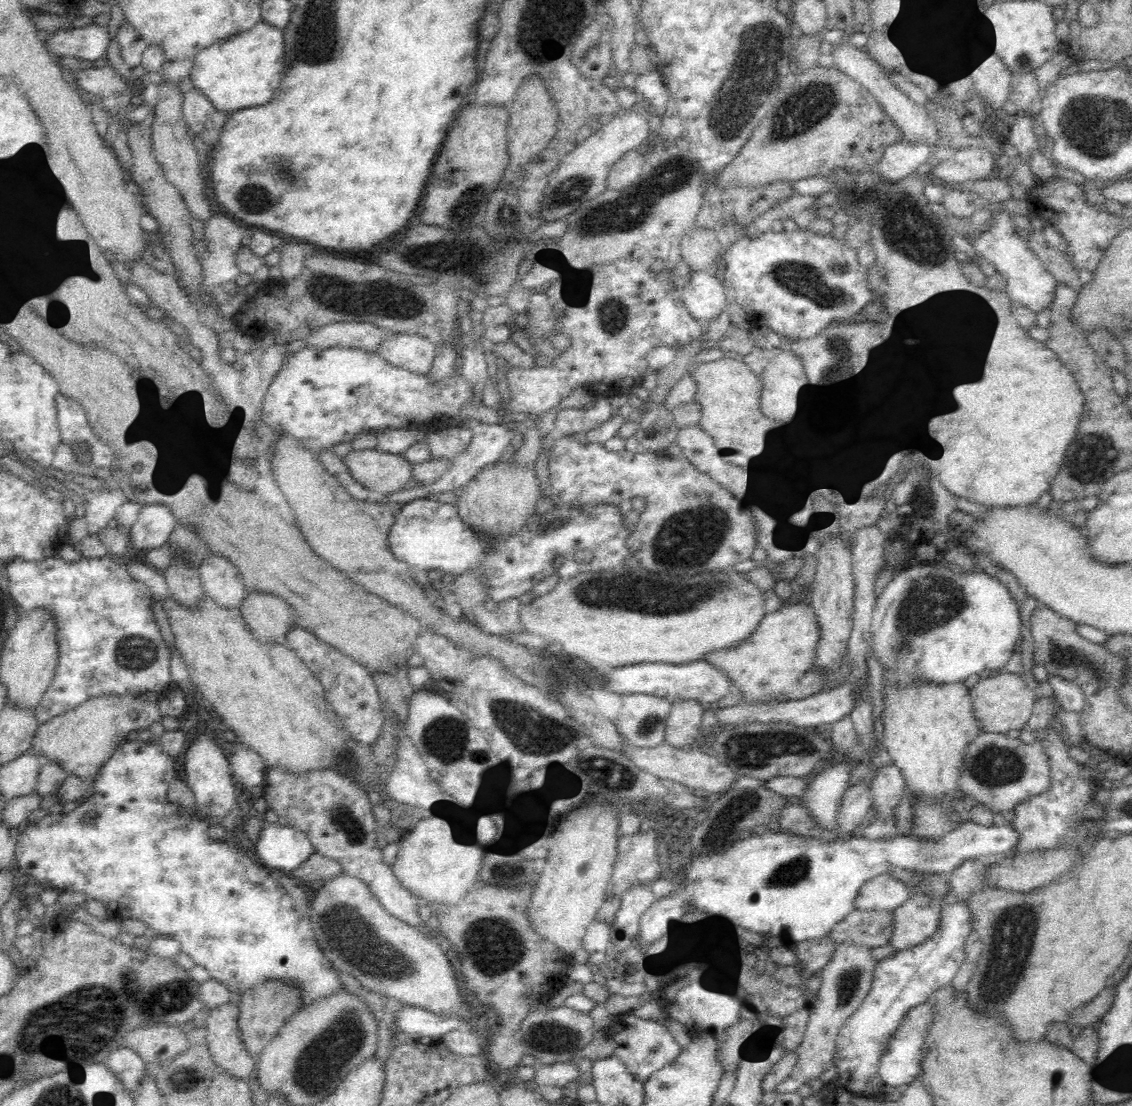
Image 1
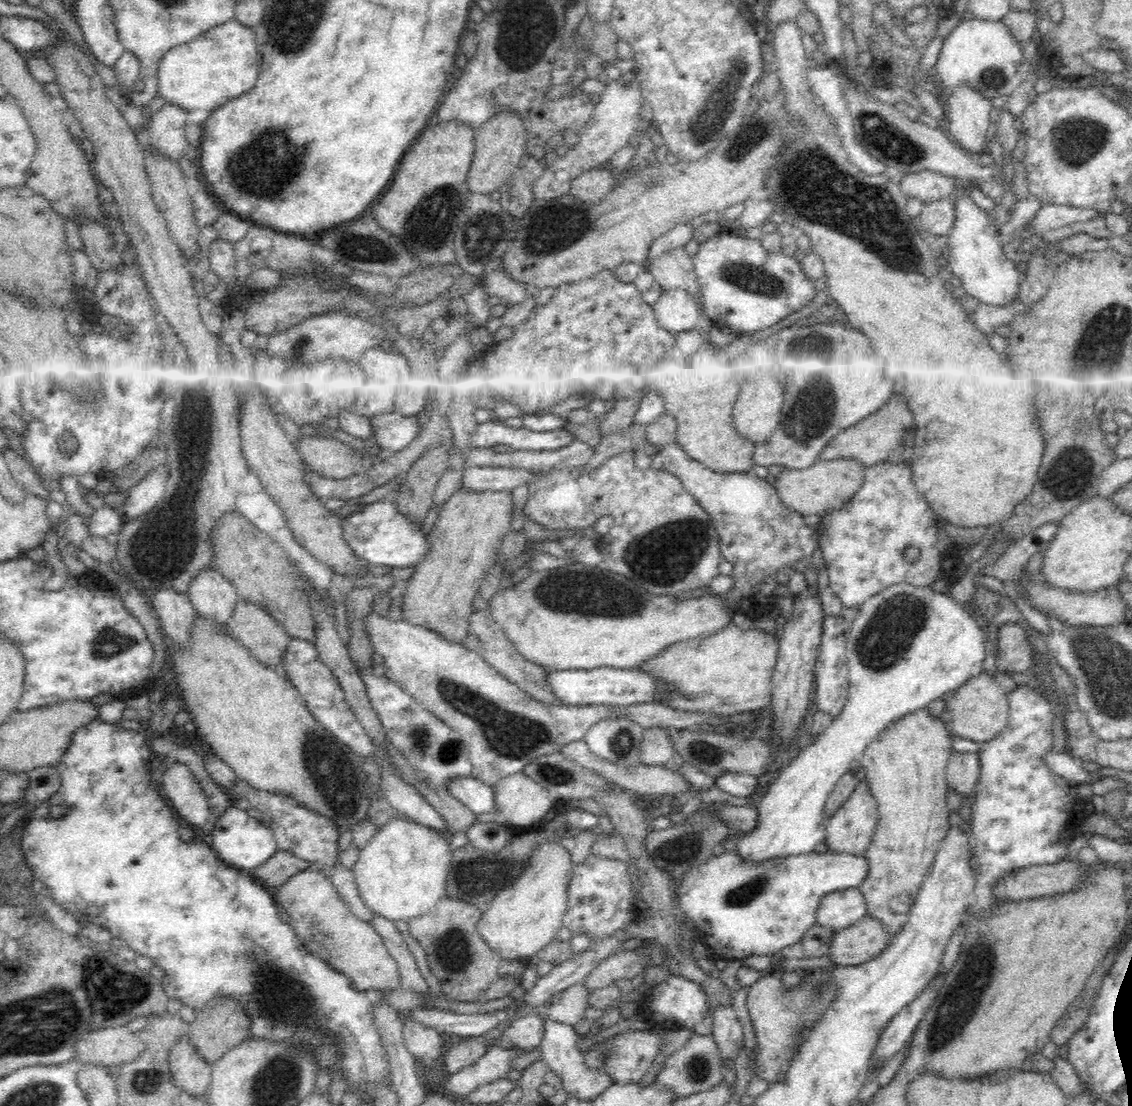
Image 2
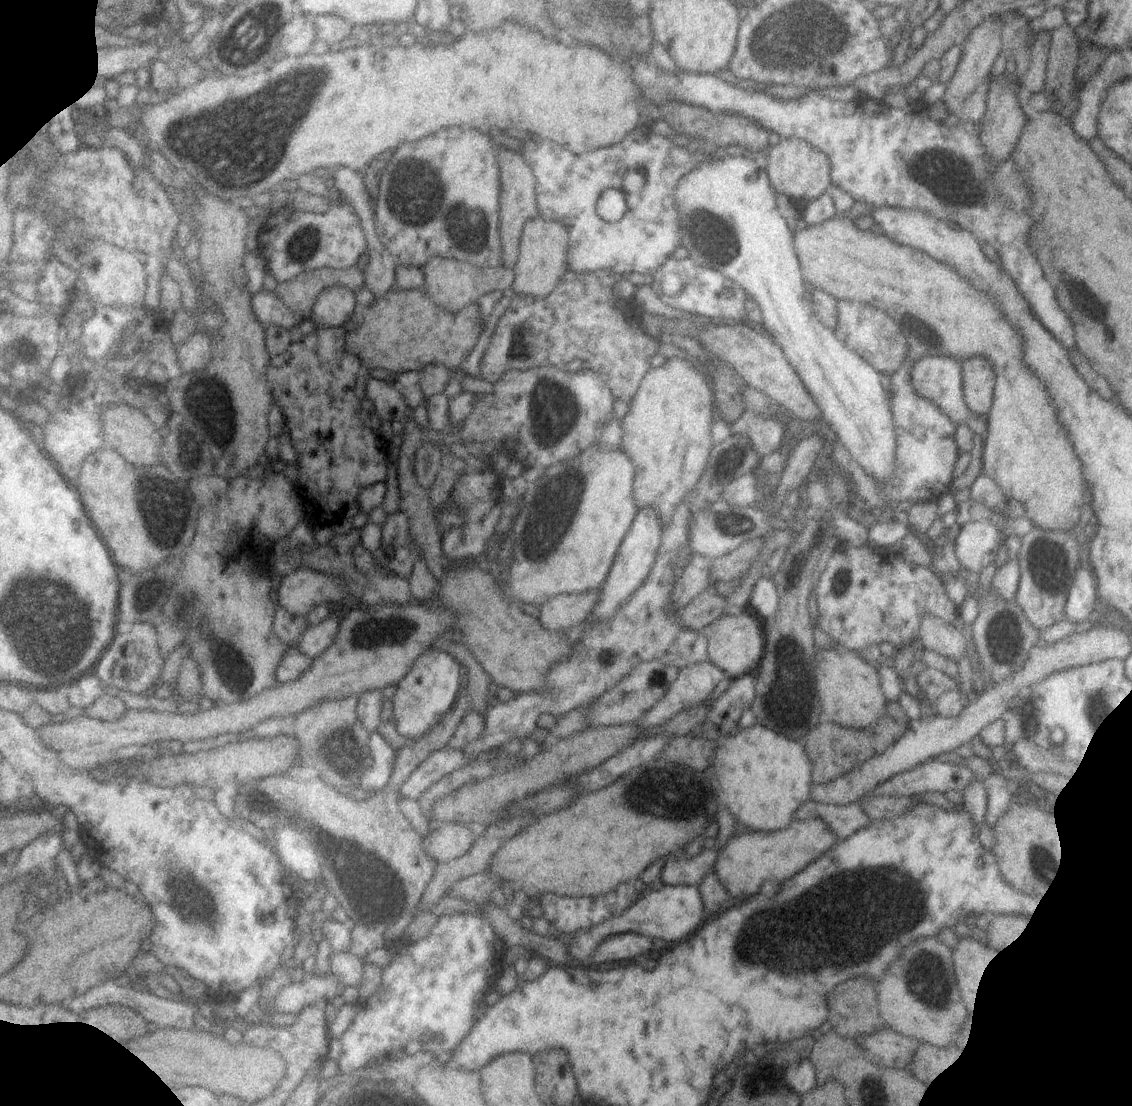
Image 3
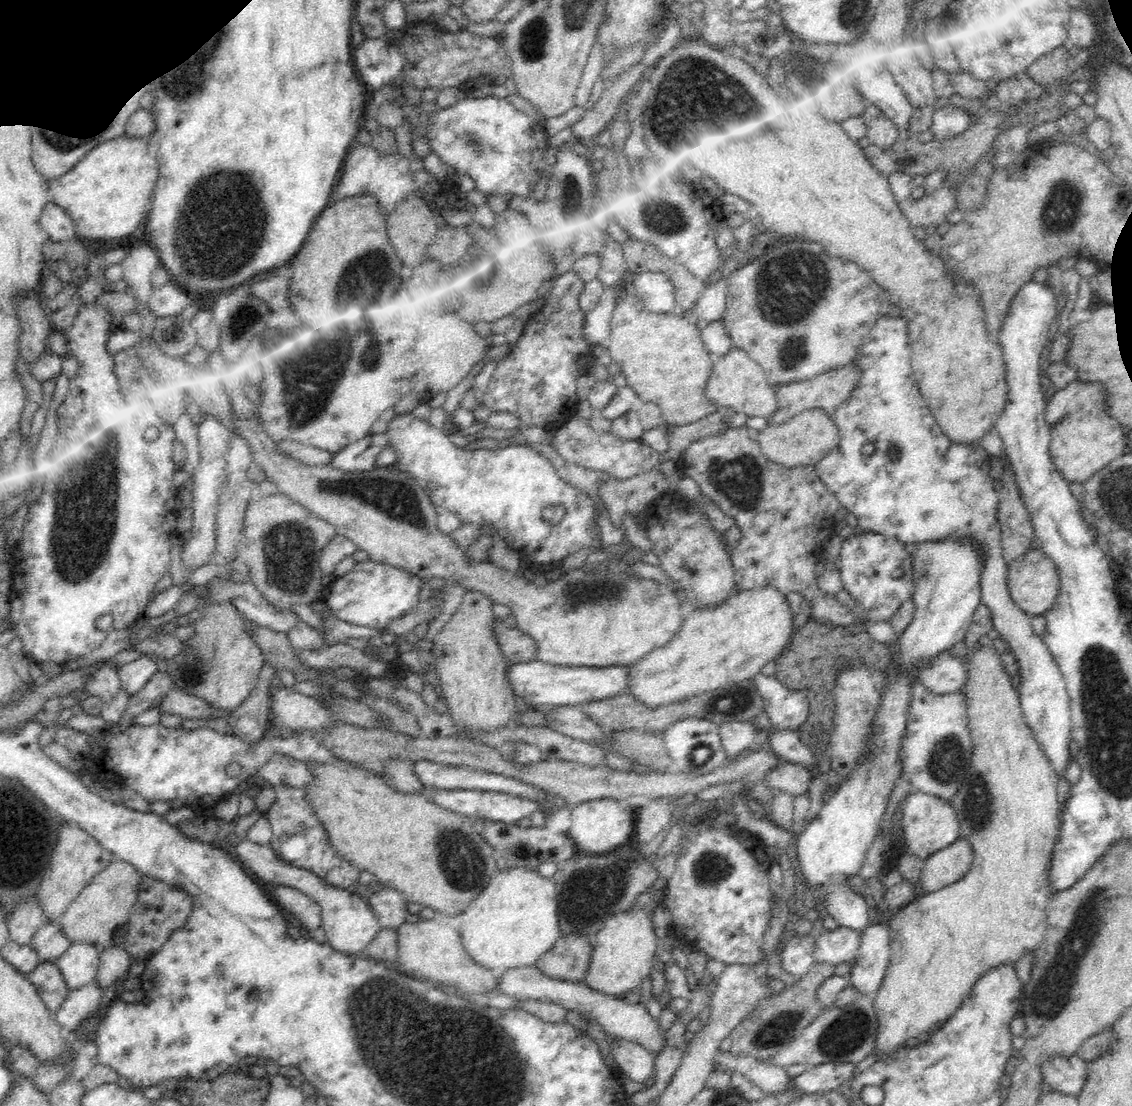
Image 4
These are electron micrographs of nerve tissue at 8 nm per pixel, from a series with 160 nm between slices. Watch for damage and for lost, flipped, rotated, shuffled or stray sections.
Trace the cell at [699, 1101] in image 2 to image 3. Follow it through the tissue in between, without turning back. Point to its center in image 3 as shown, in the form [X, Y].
[1080, 600]

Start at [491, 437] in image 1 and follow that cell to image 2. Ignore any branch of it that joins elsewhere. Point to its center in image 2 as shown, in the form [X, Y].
[495, 435]

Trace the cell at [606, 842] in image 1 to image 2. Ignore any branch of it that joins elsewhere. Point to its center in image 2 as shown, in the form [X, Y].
[526, 916]

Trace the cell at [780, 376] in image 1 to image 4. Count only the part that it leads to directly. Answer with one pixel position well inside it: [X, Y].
[737, 382]

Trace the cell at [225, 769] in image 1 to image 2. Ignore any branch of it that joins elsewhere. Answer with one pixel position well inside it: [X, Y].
[190, 802]

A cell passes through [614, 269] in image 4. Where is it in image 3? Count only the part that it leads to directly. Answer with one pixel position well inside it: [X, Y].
[267, 305]

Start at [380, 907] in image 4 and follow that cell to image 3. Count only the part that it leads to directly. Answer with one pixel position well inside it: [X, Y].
[691, 870]

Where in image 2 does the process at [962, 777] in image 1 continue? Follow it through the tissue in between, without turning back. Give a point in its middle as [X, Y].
[963, 769]

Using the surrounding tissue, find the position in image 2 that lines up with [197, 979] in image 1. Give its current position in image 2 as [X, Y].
[166, 971]

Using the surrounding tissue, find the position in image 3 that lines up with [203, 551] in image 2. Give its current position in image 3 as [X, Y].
[385, 842]

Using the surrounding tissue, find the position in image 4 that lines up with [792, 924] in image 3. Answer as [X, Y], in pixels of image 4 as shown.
[412, 1017]

